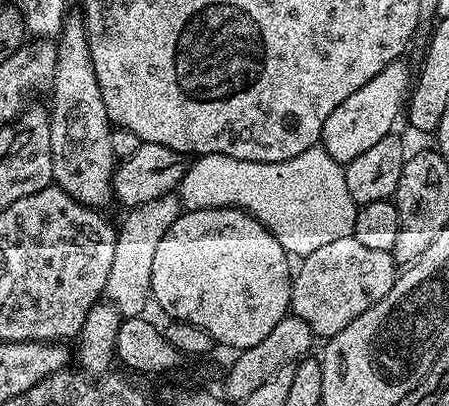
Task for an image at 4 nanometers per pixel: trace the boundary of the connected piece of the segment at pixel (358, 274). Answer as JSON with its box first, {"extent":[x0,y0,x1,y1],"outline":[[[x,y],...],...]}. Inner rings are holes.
{"extent":[289,237,399,339],"outline":[[[344,237],[326,243],[319,251],[300,258],[293,273],[293,290],[289,307],[292,316],[303,319],[311,327],[314,338],[328,339],[339,335],[347,323],[359,319],[363,311],[375,307],[397,281],[399,266],[390,251],[375,251],[363,247],[359,239]]]}

